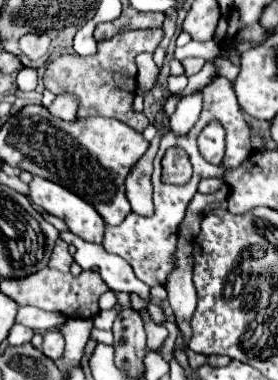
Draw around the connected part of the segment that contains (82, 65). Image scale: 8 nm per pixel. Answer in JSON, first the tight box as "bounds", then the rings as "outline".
{"bounds":[43,28,163,132],"outline":[[[151,28],[151,30],[133,30],[133,32],[121,32],[113,36],[111,40],[98,43],[98,50],[95,56],[79,56],[79,54],[65,54],[47,64],[43,82],[45,88],[51,90],[53,94],[61,92],[73,92],[73,94],[87,94],[79,96],[79,100],[91,106],[91,110],[79,110],[79,116],[107,116],[121,120],[125,124],[131,124],[137,132],[143,132],[149,120],[145,114],[135,114],[131,104],[135,98],[135,88],[137,88],[137,66],[135,66],[135,56],[141,52],[155,52],[155,48],[163,40],[163,28]]]}

